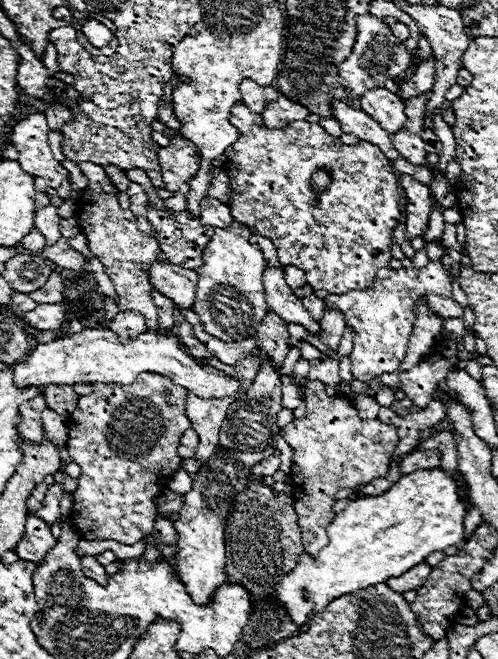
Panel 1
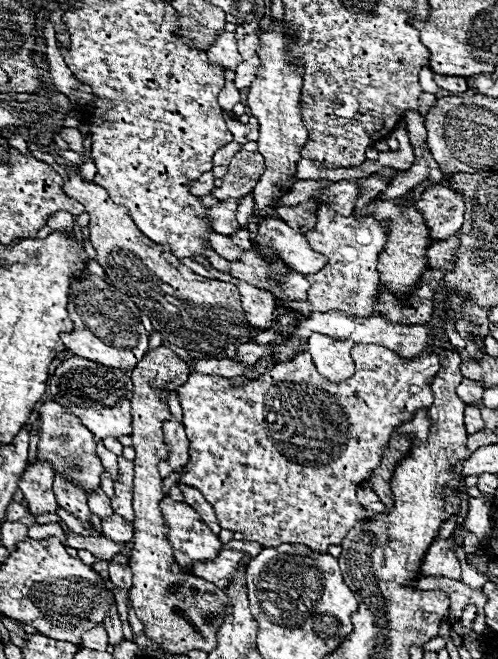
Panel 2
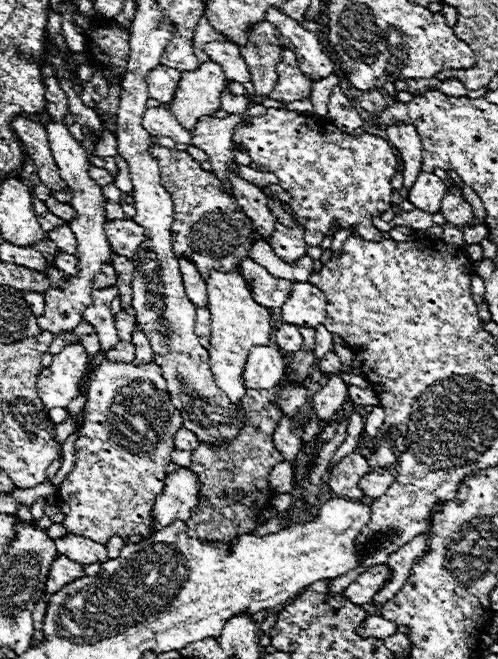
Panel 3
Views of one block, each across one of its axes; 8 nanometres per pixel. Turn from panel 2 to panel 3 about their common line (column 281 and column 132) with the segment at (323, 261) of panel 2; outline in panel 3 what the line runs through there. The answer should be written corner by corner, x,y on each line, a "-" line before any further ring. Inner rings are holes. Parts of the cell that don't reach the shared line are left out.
108,220
106,236
114,254
134,258
140,242
144,242
144,228
134,220

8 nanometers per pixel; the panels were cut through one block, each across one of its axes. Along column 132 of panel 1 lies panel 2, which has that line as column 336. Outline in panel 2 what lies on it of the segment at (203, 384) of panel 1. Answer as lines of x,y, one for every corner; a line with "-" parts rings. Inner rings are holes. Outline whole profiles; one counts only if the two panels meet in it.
318,332
308,338
308,352
312,354
316,370
334,382
346,380
354,374
354,362
350,358
352,346
352,340
338,340

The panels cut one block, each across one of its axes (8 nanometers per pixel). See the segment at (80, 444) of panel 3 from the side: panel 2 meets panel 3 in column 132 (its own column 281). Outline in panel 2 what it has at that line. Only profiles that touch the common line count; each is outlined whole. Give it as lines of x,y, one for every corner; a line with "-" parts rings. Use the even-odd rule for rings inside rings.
356,344
354,346
354,362
356,362
356,374
352,378
338,382
338,384
320,376
316,372
314,364
312,364
310,354
300,352
290,362
276,364
270,372
266,372
266,374
258,376
256,380
252,380
244,386
238,386
238,388
230,386
230,380
226,380
222,376
190,374
188,382
176,390
180,406
184,410
186,436
190,440
190,460
188,460
186,472
180,476
180,482
188,484
192,488
198,488
204,494
204,498
214,506
218,522
224,530
242,532
244,540
248,540
248,542
252,540
252,542
258,542
262,546
276,546
276,544
290,542
290,544
306,544
314,552
326,554
330,544
340,544
342,538
348,534
348,530
352,530
358,520
366,518
366,512
356,502
356,488
378,466
382,450
388,444
388,438
394,432
394,428
404,424
404,422
410,422
418,410
432,406
430,382
436,376
436,372
440,370
440,360
438,360
436,354
430,354
430,356
426,354
426,356
418,356
418,358
412,358
412,360
406,360
406,358
402,360
402,356
398,356
390,348
382,348
382,346
376,346
376,344

